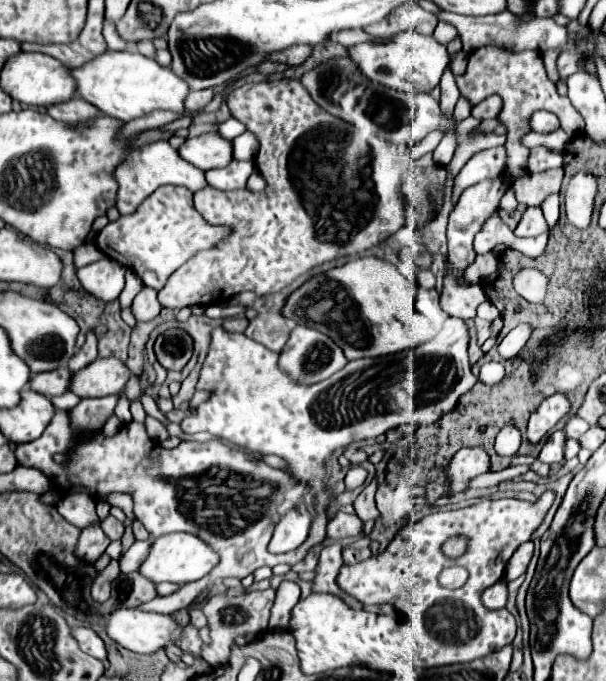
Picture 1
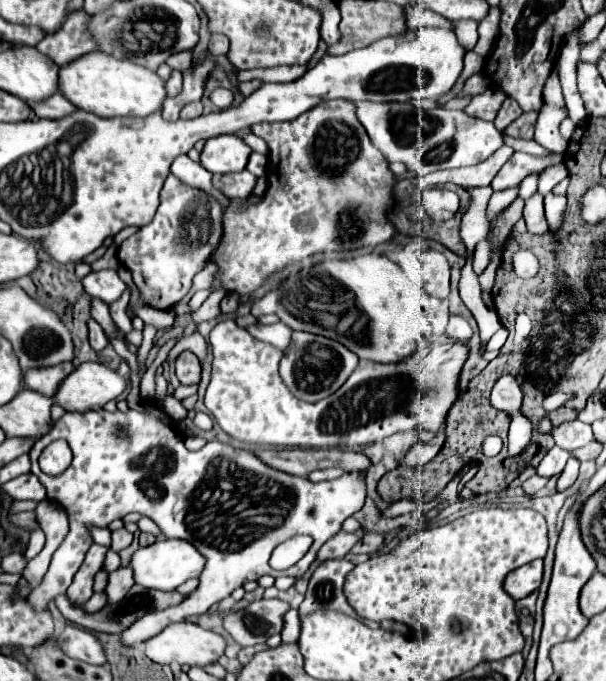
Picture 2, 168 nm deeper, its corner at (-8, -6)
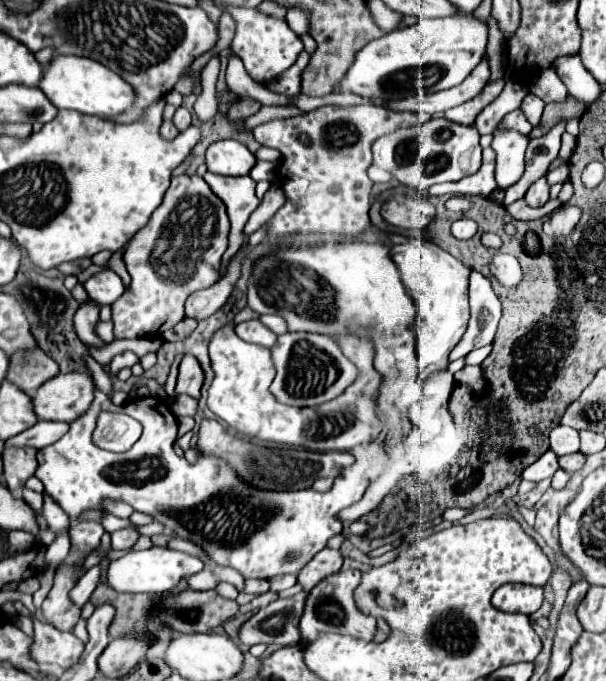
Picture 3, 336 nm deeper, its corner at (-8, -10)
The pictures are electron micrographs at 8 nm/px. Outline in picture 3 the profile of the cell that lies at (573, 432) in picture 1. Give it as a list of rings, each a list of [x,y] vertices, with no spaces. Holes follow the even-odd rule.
[[[556,426],[550,432],[550,450],[558,456],[572,454],[580,450],[580,432],[572,430],[570,426]]]

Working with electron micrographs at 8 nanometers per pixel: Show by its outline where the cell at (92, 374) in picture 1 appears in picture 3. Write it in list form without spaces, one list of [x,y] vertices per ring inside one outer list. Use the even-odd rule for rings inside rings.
[[[88,372],[58,374],[32,396],[34,410],[38,410],[40,420],[72,422],[92,406],[94,392],[96,384]]]

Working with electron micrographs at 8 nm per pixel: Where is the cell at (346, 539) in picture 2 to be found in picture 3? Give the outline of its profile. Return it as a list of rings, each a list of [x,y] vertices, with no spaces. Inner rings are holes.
[[[320,550],[298,574],[298,582],[304,586],[304,590],[314,588],[322,578],[338,572],[342,568],[342,552],[340,550]]]

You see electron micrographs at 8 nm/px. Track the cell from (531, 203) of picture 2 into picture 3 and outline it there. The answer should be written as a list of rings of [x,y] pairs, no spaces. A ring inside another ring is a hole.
[[[540,178],[538,182],[534,182],[534,184],[528,188],[524,200],[528,202],[528,206],[540,208],[540,206],[544,206],[544,204],[548,202],[548,192],[550,192],[550,186],[546,184],[546,178]]]

